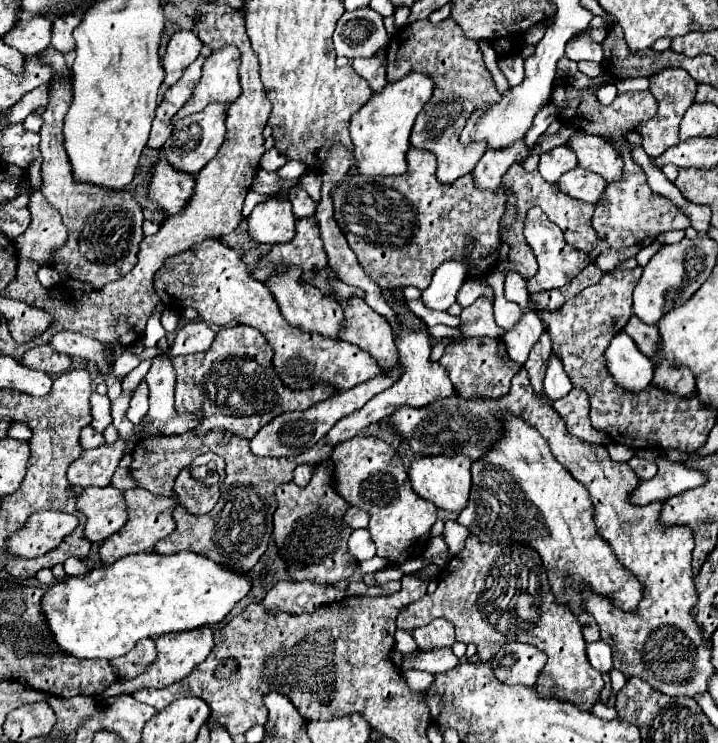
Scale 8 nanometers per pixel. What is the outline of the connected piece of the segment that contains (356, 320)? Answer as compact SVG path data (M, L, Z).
M362 298L340 300L340 304L346 318L346 328L340 338L360 346L364 352L370 352L372 358L384 368L392 368L394 364L398 364L398 352L390 322L368 308Z

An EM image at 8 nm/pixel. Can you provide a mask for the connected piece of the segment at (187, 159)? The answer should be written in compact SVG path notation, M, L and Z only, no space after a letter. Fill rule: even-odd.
M208 104L208 108L204 108L202 112L180 120L174 126L172 134L168 136L166 144L162 146L162 152L164 152L166 160L170 162L170 166L176 168L178 172L196 176L216 156L216 152L224 140L224 132L226 132L224 116L226 116L226 112L224 112L222 104Z

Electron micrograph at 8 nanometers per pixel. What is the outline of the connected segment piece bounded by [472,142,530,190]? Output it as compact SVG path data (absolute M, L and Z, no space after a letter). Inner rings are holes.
M524 142L520 144L512 144L512 148L502 148L502 150L486 150L484 156L480 158L480 162L476 164L472 178L474 178L474 186L478 190L496 190L502 184L502 176L506 174L506 170L518 160L520 162L530 154L530 150L526 148Z

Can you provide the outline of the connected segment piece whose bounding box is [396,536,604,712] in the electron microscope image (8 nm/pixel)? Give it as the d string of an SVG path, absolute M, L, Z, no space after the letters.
M468 536L464 550L440 572L438 590L402 608L396 626L412 632L418 626L430 624L434 618L450 620L456 626L456 640L476 644L482 662L490 660L506 642L534 644L548 656L536 682L536 692L540 696L578 704L578 708L586 712L600 702L604 688L602 674L596 672L586 658L586 642L576 616L566 606L556 604L536 552L490 546L476 540L476 536Z

